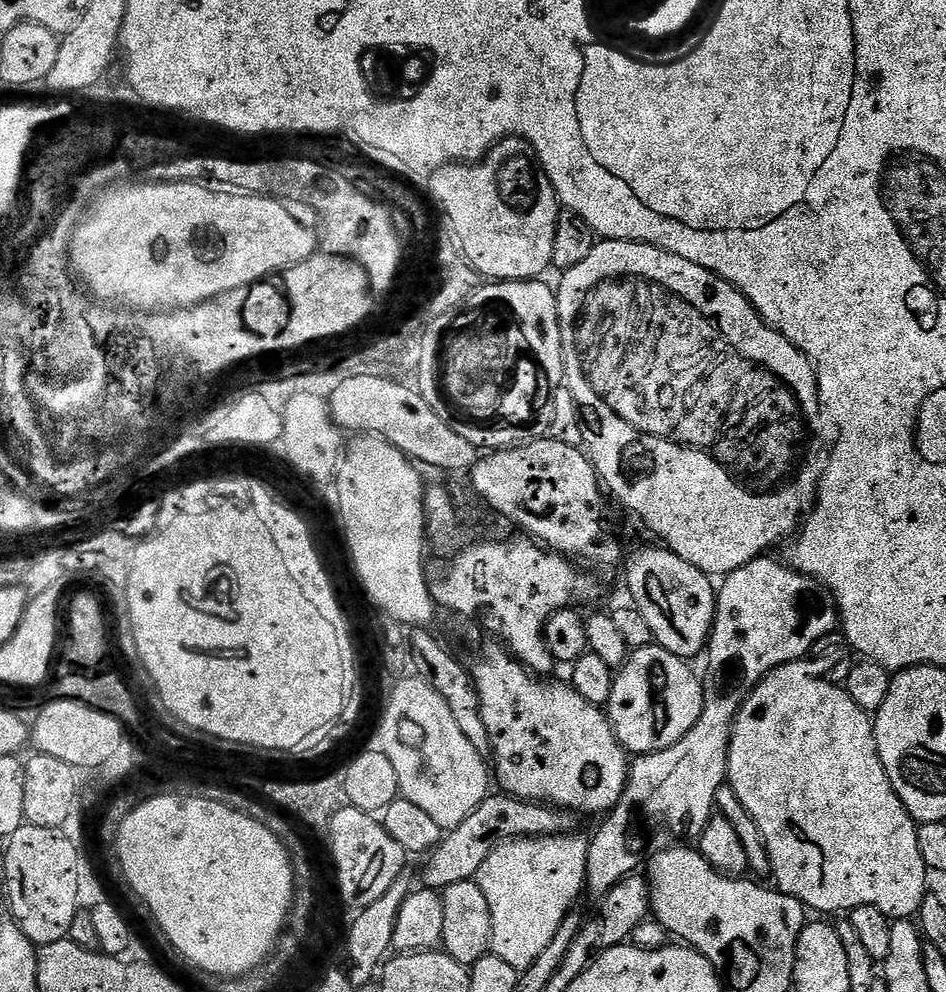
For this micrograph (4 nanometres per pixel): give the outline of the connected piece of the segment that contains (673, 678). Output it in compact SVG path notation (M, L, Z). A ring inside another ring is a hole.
M653 642L647 644L645 648L637 648L628 657L628 661L615 673L616 681L614 682L614 690L610 694L610 702L606 706L609 720L612 721L612 729L616 731L616 736L620 740L623 748L627 748L629 753L643 754L646 752L657 752L658 750L666 750L666 746L674 746L674 742L678 742L687 732L694 726L694 722L698 722L698 718L702 714L702 706L704 705L704 685L699 675L692 673L692 668L687 659L670 654L659 644Z

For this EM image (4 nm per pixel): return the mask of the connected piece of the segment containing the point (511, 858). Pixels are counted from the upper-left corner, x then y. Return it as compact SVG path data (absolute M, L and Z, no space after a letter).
M565 834L562 836L524 836L521 840L507 840L500 844L482 862L475 882L486 894L486 902L490 906L492 919L491 955L502 958L502 962L523 970L531 966L554 942L554 934L558 934L558 926L573 911L576 899L586 888L586 858L588 857L588 840L580 834Z

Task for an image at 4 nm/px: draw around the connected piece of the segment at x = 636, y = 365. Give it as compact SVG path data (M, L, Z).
M601 239L590 250L590 254L585 261L578 262L578 266L567 269L564 276L556 288L556 301L558 302L558 314L560 315L560 329L562 330L562 342L564 343L565 360L565 381L574 398L574 402L580 408L580 420L584 424L584 443L588 458L595 466L599 474L603 487L609 493L612 492L653 532L660 536L659 543L668 548L678 558L690 562L690 566L698 566L706 575L713 578L723 578L729 572L738 570L746 566L746 562L757 560L759 556L765 555L775 544L780 544L784 539L791 537L797 531L798 525L805 519L806 513L815 505L816 492L820 489L820 477L824 475L824 466L826 463L826 448L824 452L824 420L822 409L820 407L820 390L816 385L816 370L811 360L804 353L799 352L788 339L771 324L766 323L756 312L755 306L730 282L726 282L715 272L706 270L702 266L694 266L694 262L686 262L686 258L678 258L678 254L670 254L661 248L655 248L649 244L639 244L629 240L606 240Z

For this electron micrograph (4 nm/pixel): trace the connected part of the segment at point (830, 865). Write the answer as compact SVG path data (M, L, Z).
M805 658L802 660L795 660L793 664L784 664L780 668L774 669L769 672L759 684L753 688L752 693L746 698L746 702L740 707L740 713L736 715L736 721L732 727L732 741L730 742L730 750L728 751L728 778L726 783L734 790L734 794L738 794L738 802L742 802L742 806L746 806L746 810L750 814L750 818L754 818L754 822L758 826L758 830L762 834L764 839L764 845L768 851L768 861L772 864L772 870L770 873L771 879L776 879L775 887L779 891L784 892L787 896L793 896L796 900L799 900L804 905L805 909L811 910L812 908L816 912L840 912L836 914L848 914L852 909L858 906L870 906L871 904L878 910L882 910L889 916L889 918L912 918L917 915L922 906L925 896L929 895L930 888L928 888L928 879L930 879L930 873L926 862L922 862L922 850L918 850L918 834L916 829L918 827L917 821L912 819L912 815L906 810L906 806L898 798L898 794L894 790L894 786L890 782L890 778L886 774L886 770L882 766L880 761L880 755L878 754L878 746L876 745L876 730L874 727L874 720L869 713L866 713L860 709L858 702L854 702L854 698L850 698L847 687L841 686L840 688L836 684L831 684L828 680L823 680L822 677L827 674L828 668L820 660L812 660L813 658Z

